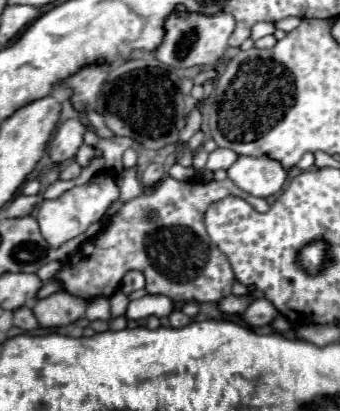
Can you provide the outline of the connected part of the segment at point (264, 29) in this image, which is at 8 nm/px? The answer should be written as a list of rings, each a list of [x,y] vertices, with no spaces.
[[[259,22],[253,26],[252,31],[251,31],[251,38],[253,40],[257,40],[267,35],[273,35],[275,30],[276,28],[272,23]]]

